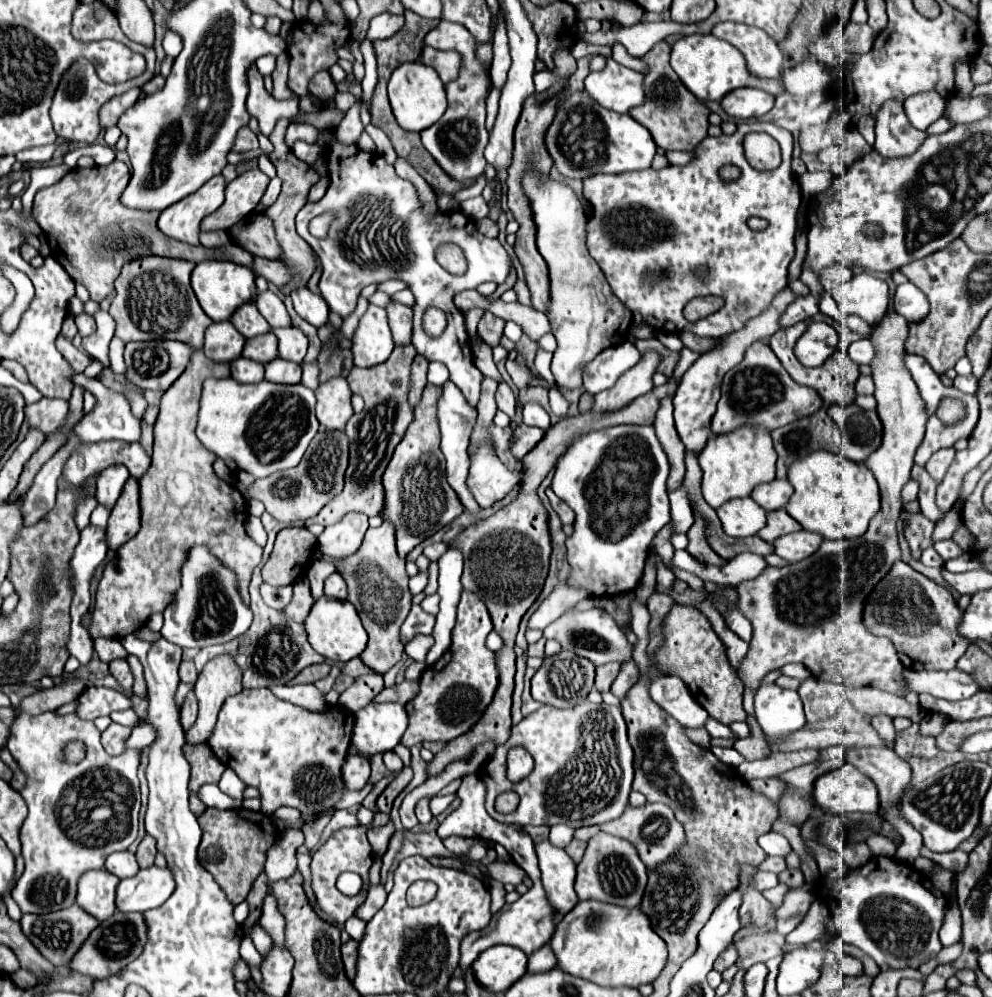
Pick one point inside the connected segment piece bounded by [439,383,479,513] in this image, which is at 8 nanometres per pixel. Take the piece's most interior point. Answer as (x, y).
(457, 418)

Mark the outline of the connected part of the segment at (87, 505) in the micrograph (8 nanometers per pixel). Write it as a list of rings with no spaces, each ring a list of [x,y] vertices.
[[[85,497],[85,499],[77,499],[77,507],[75,507],[75,523],[79,529],[85,529],[89,525],[89,515],[91,511],[97,507],[97,499],[95,497]]]

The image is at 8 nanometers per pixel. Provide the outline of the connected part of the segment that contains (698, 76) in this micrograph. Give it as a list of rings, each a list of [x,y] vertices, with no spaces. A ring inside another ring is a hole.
[[[689,35],[677,39],[671,49],[671,67],[683,85],[701,101],[721,101],[729,91],[739,87],[757,87],[775,97],[786,91],[781,79],[757,79],[749,75],[745,57],[735,47],[713,35]]]

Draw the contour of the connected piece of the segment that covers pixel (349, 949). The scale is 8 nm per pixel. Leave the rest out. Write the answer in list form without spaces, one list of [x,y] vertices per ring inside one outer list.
[[[349,939],[347,943],[341,945],[341,955],[343,955],[343,963],[345,963],[345,973],[347,977],[353,981],[355,979],[355,973],[357,973],[357,949],[359,949],[359,943]]]

